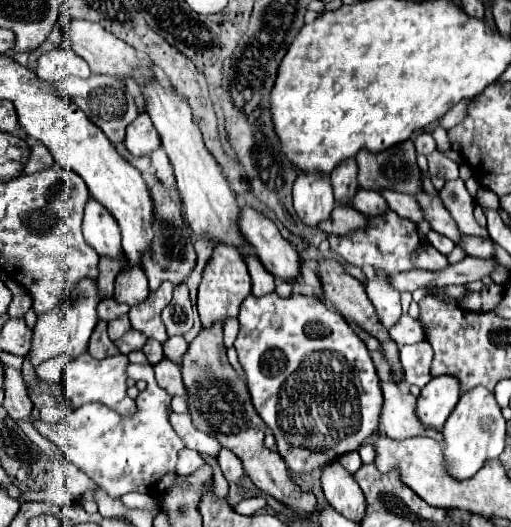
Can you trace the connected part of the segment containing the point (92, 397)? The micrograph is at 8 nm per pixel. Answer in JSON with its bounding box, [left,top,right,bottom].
[63,353,135,415]

